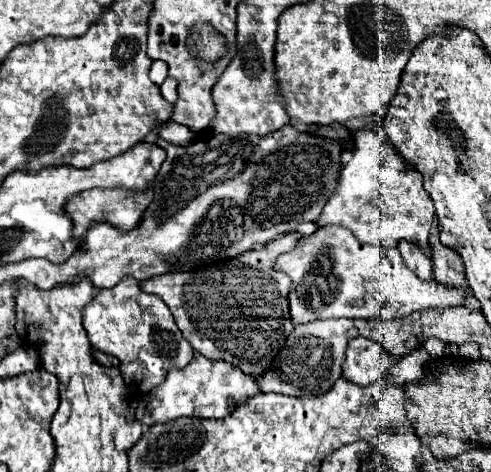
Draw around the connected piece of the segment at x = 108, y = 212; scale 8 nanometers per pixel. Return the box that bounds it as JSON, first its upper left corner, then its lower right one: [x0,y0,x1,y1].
[65,188,153,238]

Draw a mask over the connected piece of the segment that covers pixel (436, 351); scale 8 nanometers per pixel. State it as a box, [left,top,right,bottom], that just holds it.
[423,338,445,358]

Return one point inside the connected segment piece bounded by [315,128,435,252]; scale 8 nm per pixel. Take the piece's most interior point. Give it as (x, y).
(386, 194)

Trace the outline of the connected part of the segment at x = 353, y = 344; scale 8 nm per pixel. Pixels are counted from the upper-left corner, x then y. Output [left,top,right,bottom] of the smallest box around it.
[343,336,399,384]

